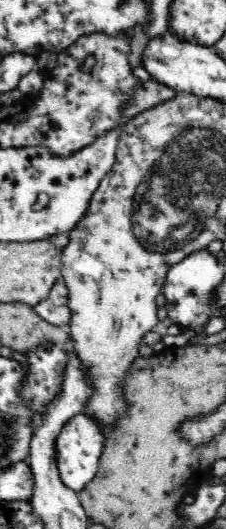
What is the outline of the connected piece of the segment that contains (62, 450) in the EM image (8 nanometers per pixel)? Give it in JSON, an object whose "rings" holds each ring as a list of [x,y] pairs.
{"rings":[[[87,414],[71,417],[56,438],[57,468],[63,483],[76,492],[82,490],[98,472],[100,457],[104,450],[105,434],[99,422]]]}

